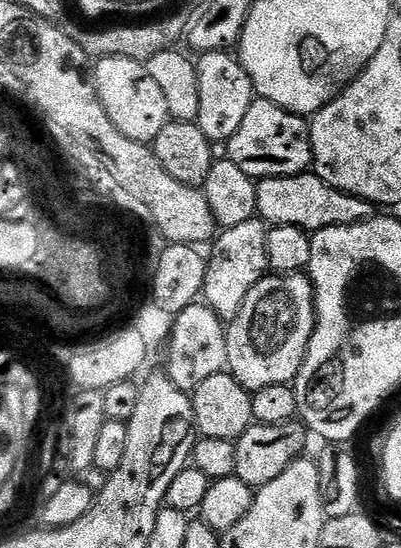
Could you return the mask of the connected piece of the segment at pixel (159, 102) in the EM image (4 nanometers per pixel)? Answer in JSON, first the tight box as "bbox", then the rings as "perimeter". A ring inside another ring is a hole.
{"bbox":[93,57,169,144],"perimeter":[[[105,57],[94,64],[93,82],[101,105],[105,105],[105,113],[109,113],[109,121],[113,121],[113,125],[117,125],[117,129],[121,129],[121,133],[125,133],[125,137],[138,143],[154,144],[157,133],[161,133],[161,129],[165,129],[169,116],[165,96],[161,94],[157,81],[153,81],[153,76],[149,73],[146,63],[138,63],[129,57]]]}

